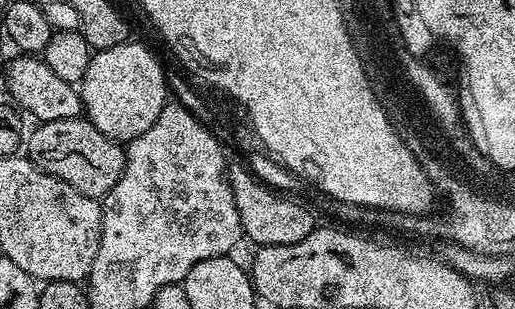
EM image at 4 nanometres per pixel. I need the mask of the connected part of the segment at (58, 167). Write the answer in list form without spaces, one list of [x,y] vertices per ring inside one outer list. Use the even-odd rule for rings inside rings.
[[[48,120],[37,127],[28,136],[28,156],[41,172],[68,182],[68,186],[80,194],[95,198],[108,195],[112,186],[120,182],[120,174],[126,165],[126,149],[119,141],[100,134],[90,120]]]

